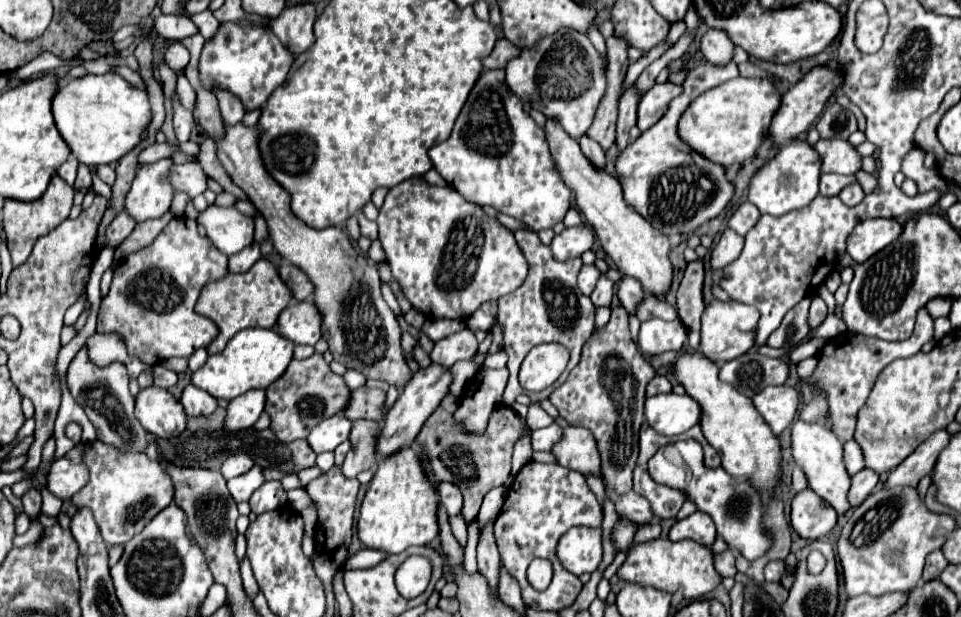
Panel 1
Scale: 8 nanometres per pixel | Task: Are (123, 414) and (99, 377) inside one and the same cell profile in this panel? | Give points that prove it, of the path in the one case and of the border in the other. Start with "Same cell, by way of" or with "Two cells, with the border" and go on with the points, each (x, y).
Same cell, by way of (107, 396)

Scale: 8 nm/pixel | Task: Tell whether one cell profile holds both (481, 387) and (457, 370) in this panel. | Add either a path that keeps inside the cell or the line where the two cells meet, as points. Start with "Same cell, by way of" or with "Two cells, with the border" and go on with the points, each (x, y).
Two cells, with the border (458, 400), (465, 394), (467, 387), (475, 380), (475, 377), (478, 376), (478, 370), (480, 370), (481, 367)

